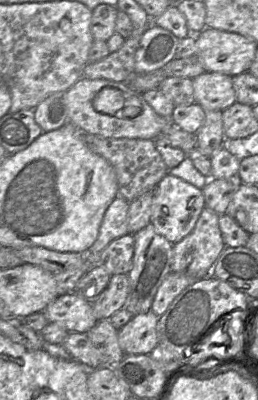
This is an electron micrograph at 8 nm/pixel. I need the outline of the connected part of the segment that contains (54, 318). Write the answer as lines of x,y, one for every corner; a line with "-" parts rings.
69,292
57,296
43,310
49,323
59,323
70,332
87,332
98,322
92,303

